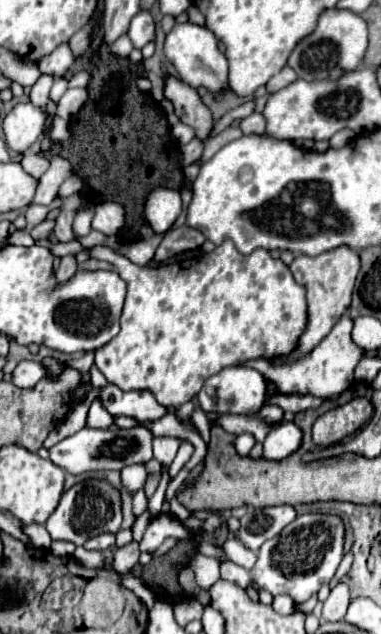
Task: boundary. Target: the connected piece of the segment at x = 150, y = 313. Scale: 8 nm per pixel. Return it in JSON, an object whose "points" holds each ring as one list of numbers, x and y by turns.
{"points":[[225,241,201,257,179,263,163,263,159,267,139,267,103,245,95,245,87,249,87,253,93,259,113,263,121,279,127,281,121,331,95,353,95,365,109,383,115,383,123,391,147,389,161,405,173,409,181,407,199,393,211,375,219,373,223,367,239,365,247,359,271,359,289,353,295,349,299,335,305,331,305,289,295,283,289,267,279,259,273,259,267,249,241,255,231,241]]}

